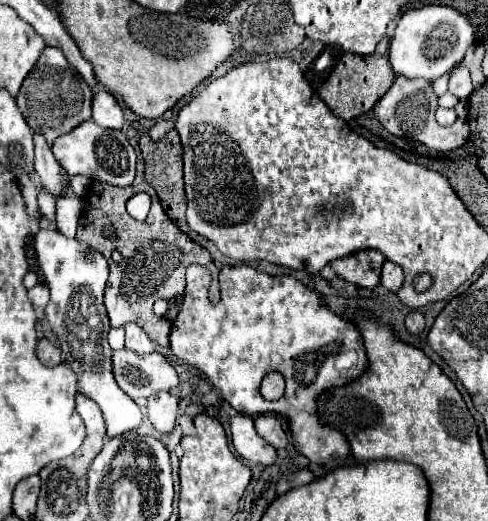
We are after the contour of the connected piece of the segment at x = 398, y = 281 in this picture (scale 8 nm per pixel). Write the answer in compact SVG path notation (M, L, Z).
M385 260L381 270L381 286L387 288L389 292L397 292L403 286L403 272L397 264Z

